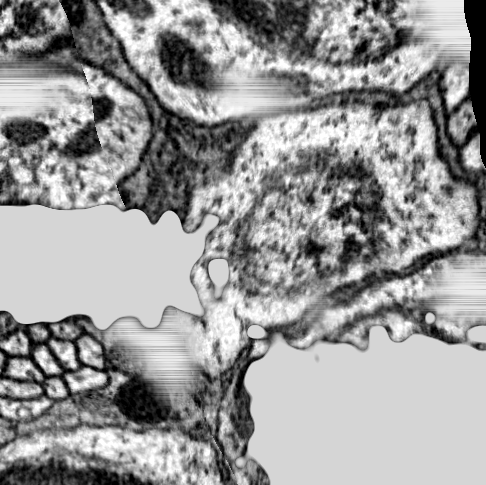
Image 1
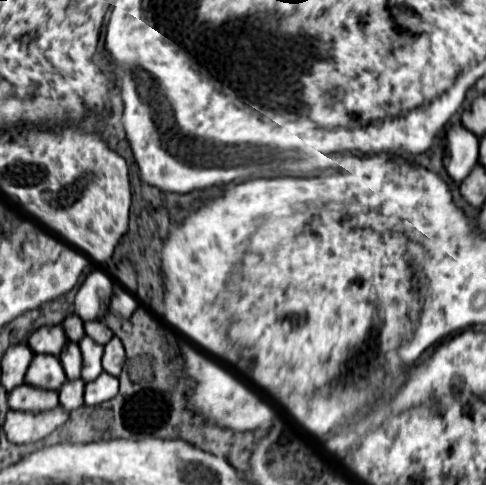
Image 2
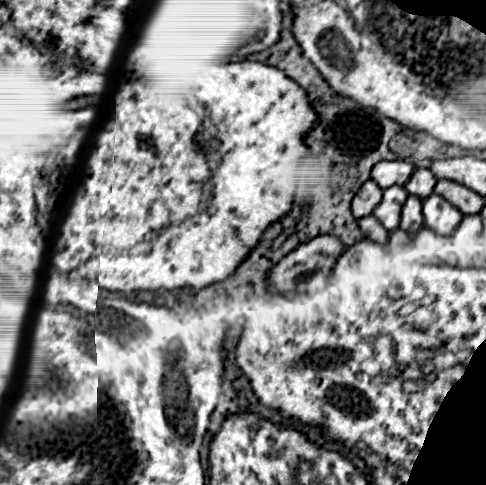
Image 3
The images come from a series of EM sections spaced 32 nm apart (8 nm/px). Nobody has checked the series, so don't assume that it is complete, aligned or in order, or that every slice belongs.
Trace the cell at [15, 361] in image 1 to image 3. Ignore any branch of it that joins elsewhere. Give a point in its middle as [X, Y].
[440, 214]

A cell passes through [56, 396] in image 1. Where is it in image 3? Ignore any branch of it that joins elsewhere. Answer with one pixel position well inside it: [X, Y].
[420, 183]

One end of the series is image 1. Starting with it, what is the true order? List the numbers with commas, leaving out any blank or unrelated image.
1, 2, 3

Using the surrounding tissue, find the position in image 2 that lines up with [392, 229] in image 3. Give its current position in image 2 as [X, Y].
[83, 337]

